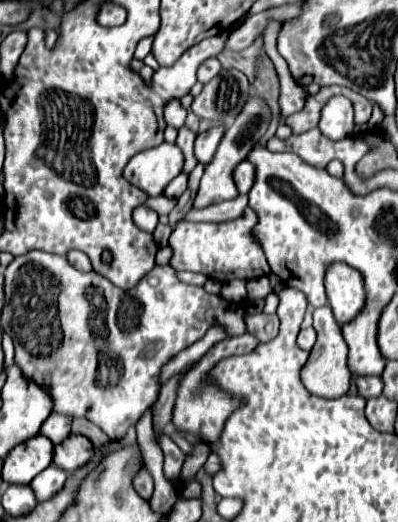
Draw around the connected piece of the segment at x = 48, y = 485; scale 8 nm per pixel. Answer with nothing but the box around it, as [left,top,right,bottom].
[29,464,67,502]

